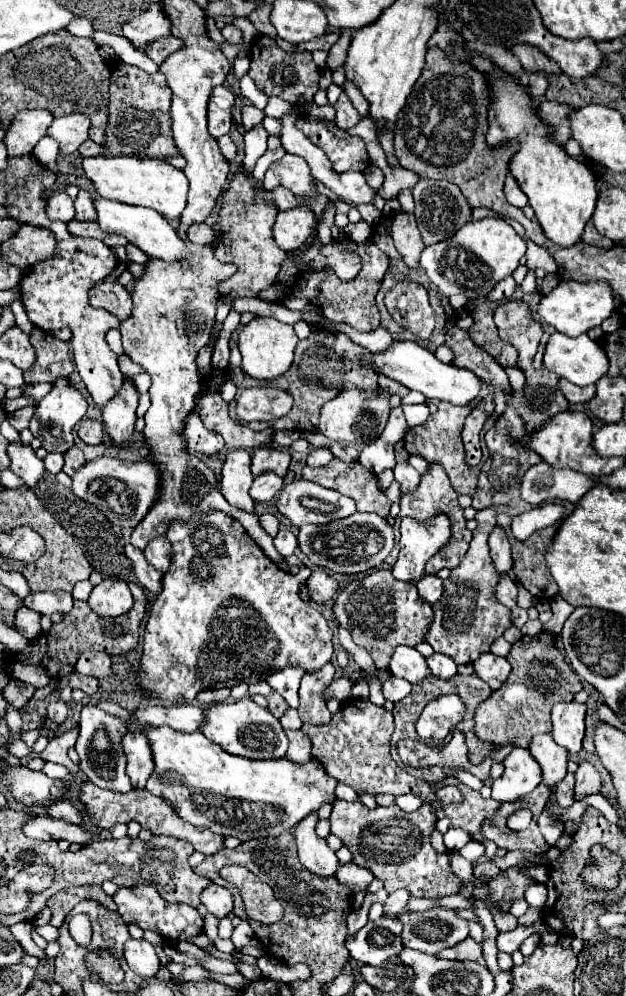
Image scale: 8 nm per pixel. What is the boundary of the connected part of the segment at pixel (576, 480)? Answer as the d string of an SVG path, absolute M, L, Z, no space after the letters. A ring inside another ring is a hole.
M546 461L532 465L520 483L520 497L530 505L544 505L552 501L578 503L580 497L596 485L584 473L572 469L556 469Z

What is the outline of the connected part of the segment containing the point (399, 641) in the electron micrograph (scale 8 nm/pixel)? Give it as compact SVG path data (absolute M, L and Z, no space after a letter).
M376 569L340 591L334 607L334 617L352 635L352 641L364 647L376 667L388 667L390 655L396 645L414 647L424 641L426 625L432 619L432 607L418 597L414 583L402 583L392 577L390 569Z

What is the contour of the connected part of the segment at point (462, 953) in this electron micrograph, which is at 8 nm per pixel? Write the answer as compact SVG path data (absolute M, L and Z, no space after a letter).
M468 937L468 939L464 939L462 943L440 951L438 957L440 957L440 959L460 959L460 961L472 959L472 961L476 961L476 959L482 957L482 947L480 947L472 937Z

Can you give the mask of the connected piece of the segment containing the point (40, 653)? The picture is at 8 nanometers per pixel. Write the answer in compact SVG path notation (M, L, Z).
M130 583L130 589L134 595L134 607L120 619L102 619L94 615L94 611L90 611L86 601L74 601L72 611L66 613L60 623L54 623L50 633L42 633L42 637L30 645L32 657L30 659L18 657L18 659L30 665L42 665L50 677L64 677L72 673L74 663L78 661L82 651L94 649L94 651L104 651L108 655L124 655L132 651L138 645L140 623L146 615L146 595L144 589L136 583Z

